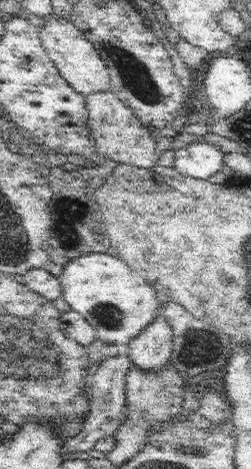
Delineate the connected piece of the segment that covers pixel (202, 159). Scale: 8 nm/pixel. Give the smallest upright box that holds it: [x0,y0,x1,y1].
[174,143,223,180]

